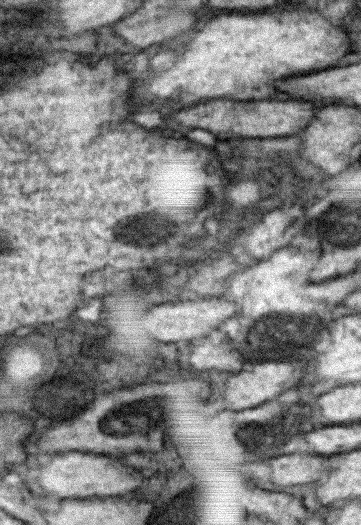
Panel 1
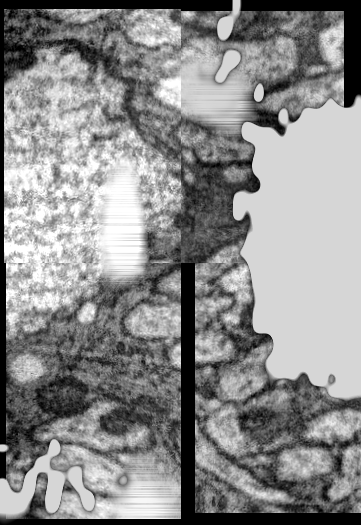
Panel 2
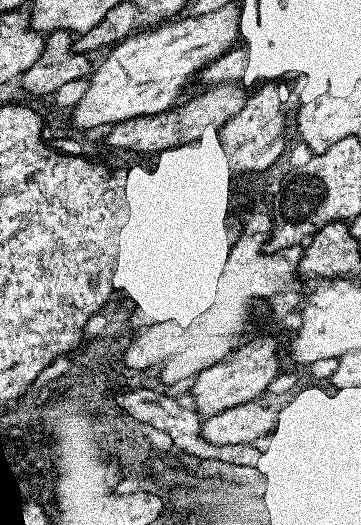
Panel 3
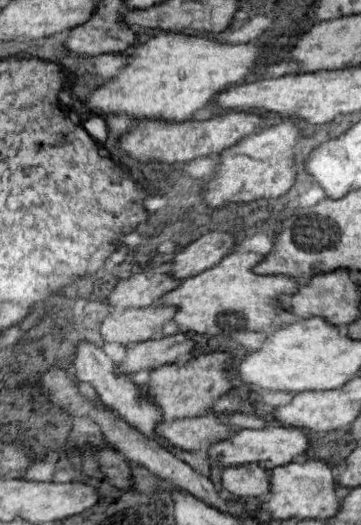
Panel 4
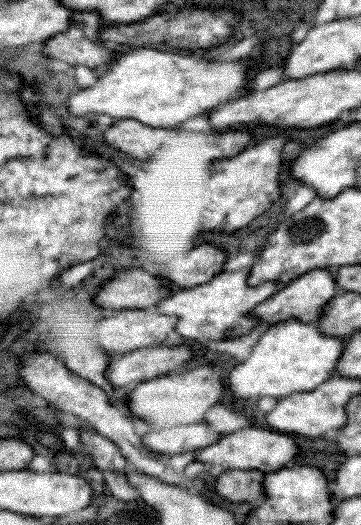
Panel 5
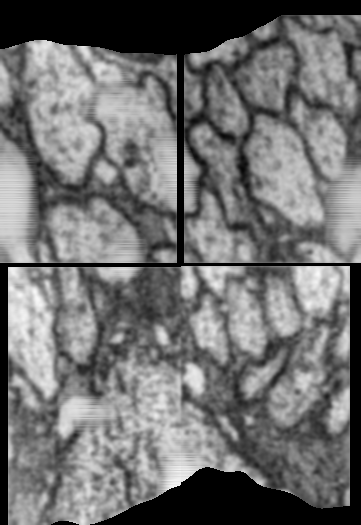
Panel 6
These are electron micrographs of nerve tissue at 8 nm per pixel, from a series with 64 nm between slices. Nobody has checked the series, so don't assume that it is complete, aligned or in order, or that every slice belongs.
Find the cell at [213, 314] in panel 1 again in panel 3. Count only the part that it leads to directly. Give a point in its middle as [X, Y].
[157, 344]

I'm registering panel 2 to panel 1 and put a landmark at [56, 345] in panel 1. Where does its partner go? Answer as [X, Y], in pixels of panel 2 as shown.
[57, 352]

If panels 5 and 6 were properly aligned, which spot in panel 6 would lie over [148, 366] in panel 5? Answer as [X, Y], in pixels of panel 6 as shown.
[277, 291]

